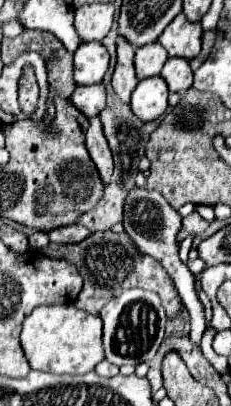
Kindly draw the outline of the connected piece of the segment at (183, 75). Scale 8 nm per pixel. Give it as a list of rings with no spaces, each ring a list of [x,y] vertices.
[[[170,57],[160,73],[172,93],[186,93],[192,87],[192,69],[186,59]]]

